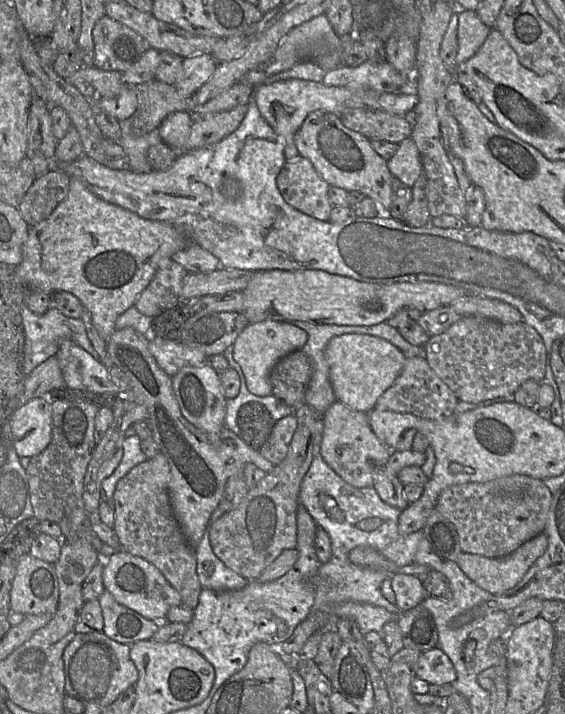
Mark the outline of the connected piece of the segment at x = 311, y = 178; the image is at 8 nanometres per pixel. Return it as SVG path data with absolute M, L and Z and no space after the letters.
M300 156L286 161L276 178L276 184L284 200L293 208L313 218L329 220L334 206L328 198L330 185L319 175L309 159Z

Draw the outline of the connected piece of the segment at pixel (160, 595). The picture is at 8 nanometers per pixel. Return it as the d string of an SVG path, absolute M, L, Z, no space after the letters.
M123 550L104 559L102 579L105 589L112 594L118 603L138 612L149 620L165 620L168 610L182 603L178 591L157 567L145 559Z

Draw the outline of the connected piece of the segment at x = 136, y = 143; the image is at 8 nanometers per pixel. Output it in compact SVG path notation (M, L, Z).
M131 119L119 122L121 125L121 137L118 141L130 160L130 168L136 173L149 173L152 170L147 159L147 151L150 146L162 141L157 129L150 134L138 137L131 131Z

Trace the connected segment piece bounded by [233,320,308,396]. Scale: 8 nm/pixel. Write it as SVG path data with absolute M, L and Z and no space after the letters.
M274 320L249 323L233 343L233 356L242 368L250 392L258 396L271 395L272 368L283 356L302 349L307 339L308 333L292 323Z

